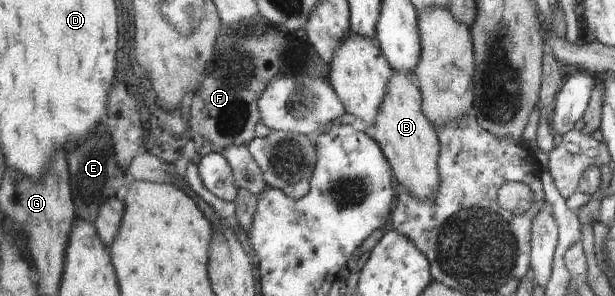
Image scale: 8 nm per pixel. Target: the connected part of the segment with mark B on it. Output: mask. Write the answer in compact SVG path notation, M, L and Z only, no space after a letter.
M392 70L391 75L392 84L388 84L387 88L388 100L384 100L384 108L381 108L380 120L375 120L376 124L373 124L373 139L379 141L380 148L383 148L384 156L391 161L398 184L407 188L414 196L427 199L434 196L439 188L438 160L442 146L439 144L438 130L423 112L423 95L414 79L414 74L410 71Z

